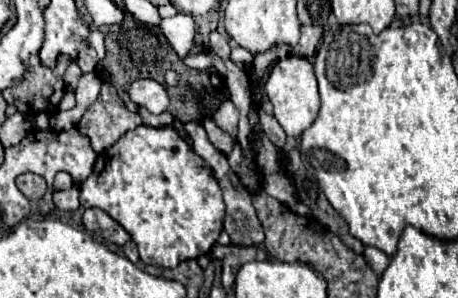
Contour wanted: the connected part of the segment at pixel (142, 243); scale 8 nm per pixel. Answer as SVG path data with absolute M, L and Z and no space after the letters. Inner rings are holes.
M143 124L123 134L119 142L97 156L93 174L81 184L81 208L105 210L131 234L131 240L137 244L139 256L145 264L165 268L175 268L183 260L209 254L223 230L225 216L223 190L215 182L215 176L203 158L191 150L173 126L151 128Z

